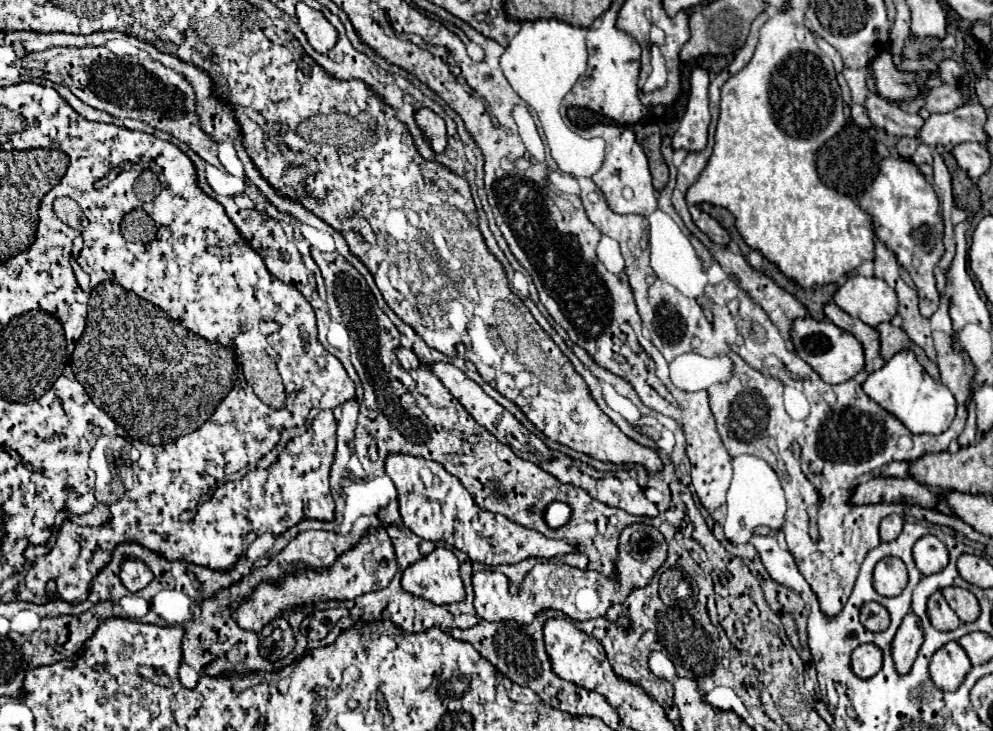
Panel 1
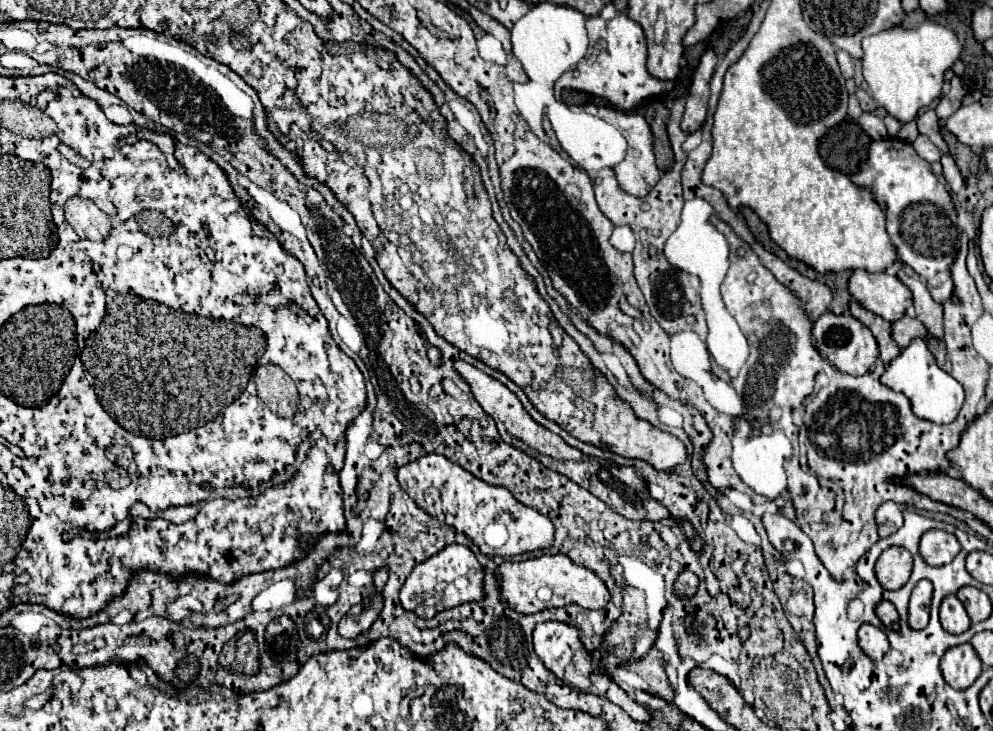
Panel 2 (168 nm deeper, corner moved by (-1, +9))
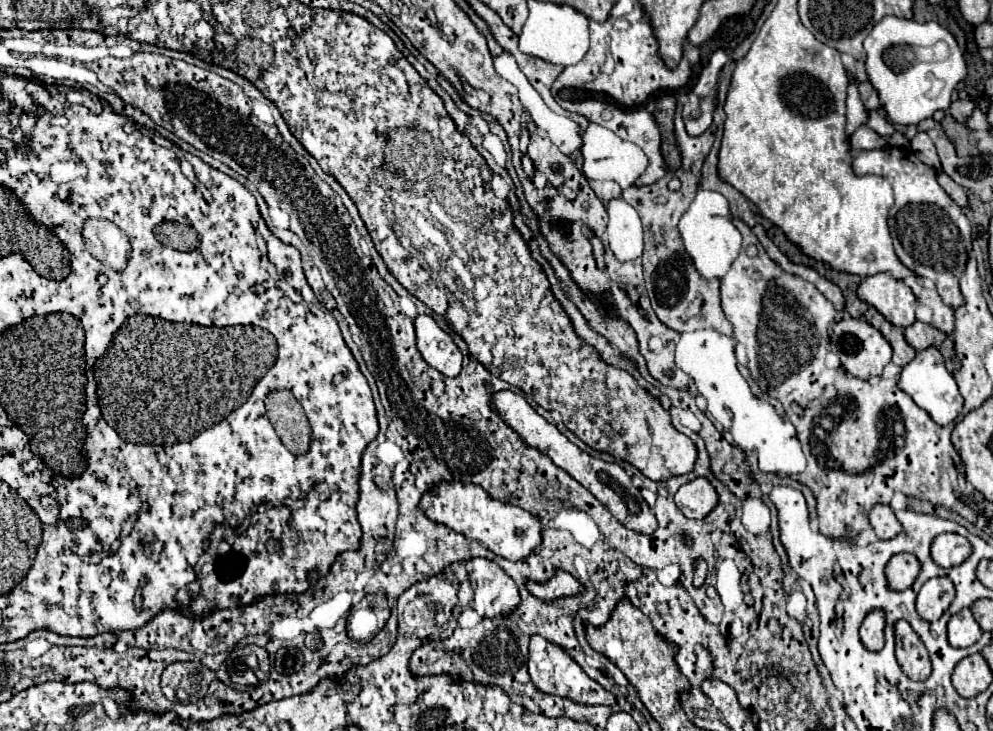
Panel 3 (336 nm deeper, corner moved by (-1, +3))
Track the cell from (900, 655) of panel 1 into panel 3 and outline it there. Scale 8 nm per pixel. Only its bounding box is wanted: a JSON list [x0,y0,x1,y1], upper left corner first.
[917,576,955,622]

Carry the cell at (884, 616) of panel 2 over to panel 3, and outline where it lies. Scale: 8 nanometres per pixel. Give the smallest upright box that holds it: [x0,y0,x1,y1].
[895,620,931,680]

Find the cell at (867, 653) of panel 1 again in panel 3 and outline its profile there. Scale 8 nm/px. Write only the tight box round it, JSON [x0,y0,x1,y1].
[859,608,885,650]

